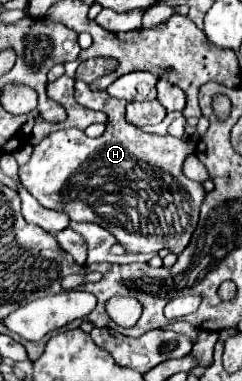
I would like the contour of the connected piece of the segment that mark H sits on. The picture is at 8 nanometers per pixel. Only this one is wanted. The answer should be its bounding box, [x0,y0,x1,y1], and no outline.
[17,80,207,256]

